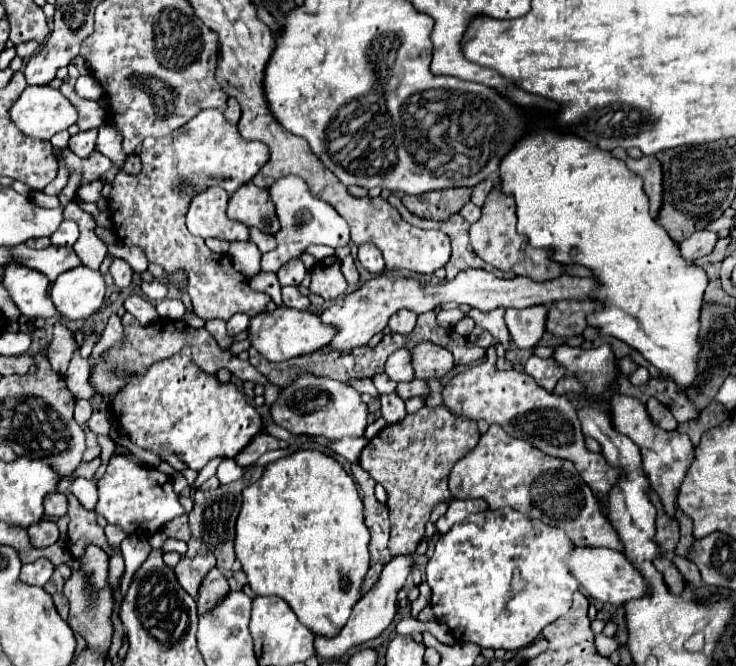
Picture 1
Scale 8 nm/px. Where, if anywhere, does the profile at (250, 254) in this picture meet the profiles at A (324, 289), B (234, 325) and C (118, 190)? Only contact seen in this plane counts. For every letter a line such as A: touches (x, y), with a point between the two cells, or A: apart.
A: apart
B: apart
C: touches (235, 268)

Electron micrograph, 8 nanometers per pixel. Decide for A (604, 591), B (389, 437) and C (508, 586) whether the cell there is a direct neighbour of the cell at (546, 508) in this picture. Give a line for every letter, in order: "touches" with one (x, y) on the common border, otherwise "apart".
A: touches (600, 547)
B: touches (455, 464)
C: touches (537, 519)

